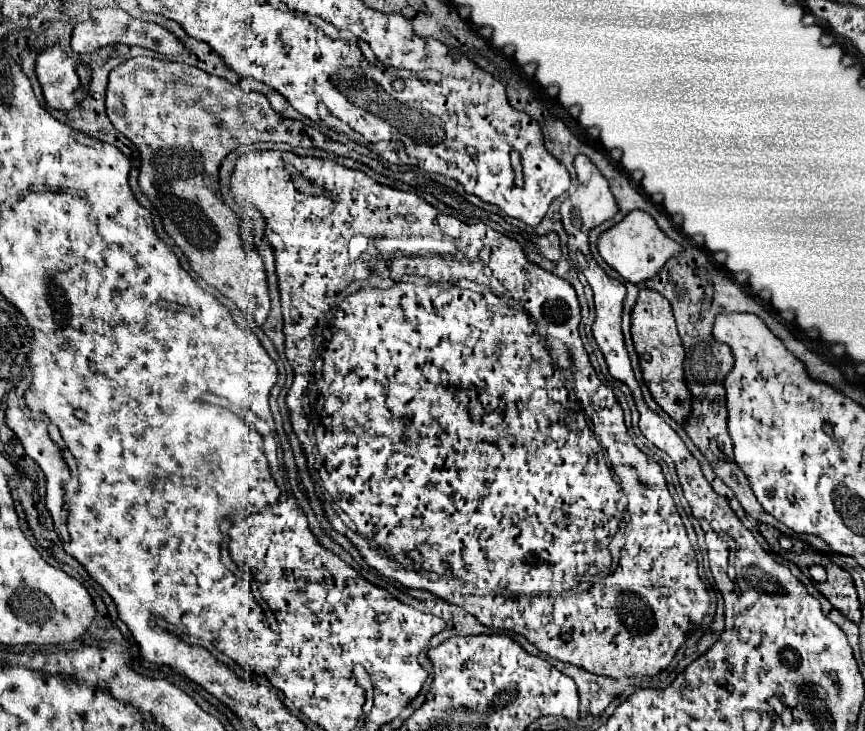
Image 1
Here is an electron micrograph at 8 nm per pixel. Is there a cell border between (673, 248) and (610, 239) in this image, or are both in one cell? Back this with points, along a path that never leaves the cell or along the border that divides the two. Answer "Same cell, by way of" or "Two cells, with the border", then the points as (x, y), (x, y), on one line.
Same cell, by way of (640, 248)

